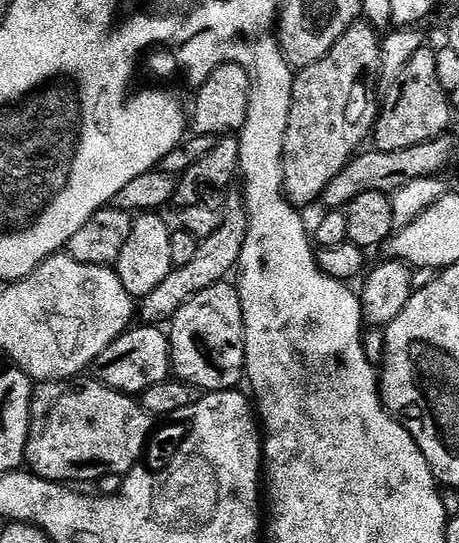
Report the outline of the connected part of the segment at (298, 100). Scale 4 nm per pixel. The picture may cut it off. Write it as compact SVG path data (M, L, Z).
M354 23L323 58L295 73L282 162L284 197L293 208L304 210L307 204L317 203L326 186L371 137L381 105L378 96L376 100L377 89L368 85L364 72L379 73L381 39L371 24Z

